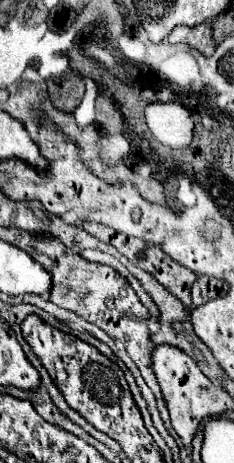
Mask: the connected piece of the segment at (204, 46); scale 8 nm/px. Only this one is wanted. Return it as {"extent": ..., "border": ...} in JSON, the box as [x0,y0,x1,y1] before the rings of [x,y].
{"extent":[168,22,216,56],"border":[[[204,22],[204,24],[198,24],[198,26],[176,26],[170,36],[168,36],[170,44],[178,44],[178,42],[184,42],[196,50],[200,50],[204,56],[212,56],[216,44],[212,40],[212,28],[210,28],[210,22]]]}

